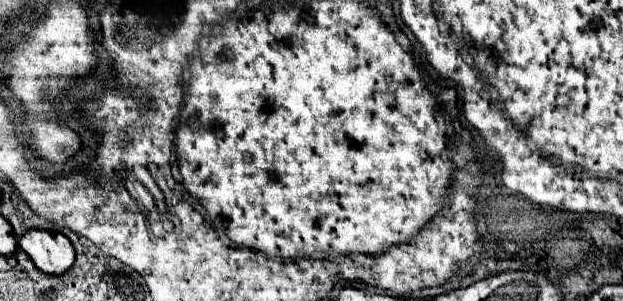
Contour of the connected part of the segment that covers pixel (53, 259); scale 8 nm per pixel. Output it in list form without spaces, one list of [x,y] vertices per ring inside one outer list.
[[[31,229],[21,237],[19,247],[47,275],[63,275],[75,261],[75,249],[61,233]]]

